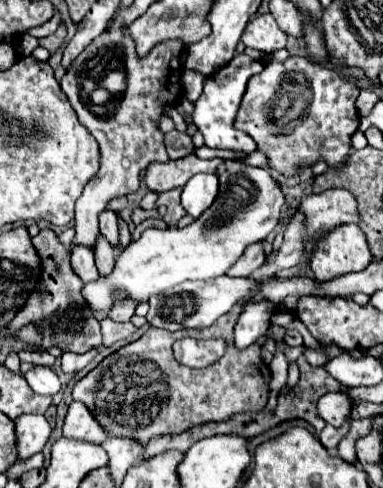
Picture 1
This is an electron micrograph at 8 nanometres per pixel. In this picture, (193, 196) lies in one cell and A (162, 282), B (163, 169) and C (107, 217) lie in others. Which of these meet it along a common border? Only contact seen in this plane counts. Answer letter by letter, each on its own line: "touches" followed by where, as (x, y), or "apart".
A: touches (218, 185)
B: touches (196, 174)
C: apart

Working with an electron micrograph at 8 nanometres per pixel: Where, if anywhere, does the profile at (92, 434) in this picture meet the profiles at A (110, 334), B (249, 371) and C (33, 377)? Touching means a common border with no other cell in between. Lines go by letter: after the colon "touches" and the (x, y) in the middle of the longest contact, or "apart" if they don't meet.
A: apart
B: touches (93, 416)
C: apart

